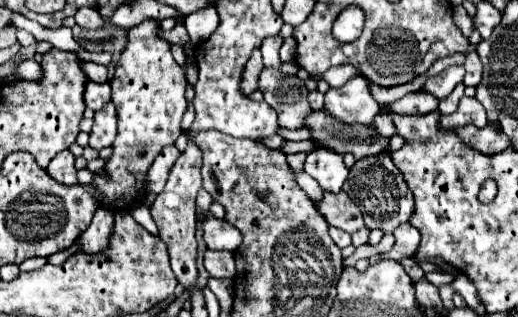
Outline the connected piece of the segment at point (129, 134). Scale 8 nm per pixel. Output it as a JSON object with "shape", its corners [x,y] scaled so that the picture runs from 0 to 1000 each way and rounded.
{"shape":[[[274,66],[247,98],[247,142],[224,199],[216,268],[216,319],[228,344],[228,426],[216,451],[216,489],[205,502],[201,552],[181,546],[181,571],[162,584],[189,647],[216,647],[251,666],[282,628],[282,546],[309,470],[336,457],[347,432],[347,382],[363,319],[355,306],[359,243],[336,192],[324,129],[305,117],[301,66]]]}

